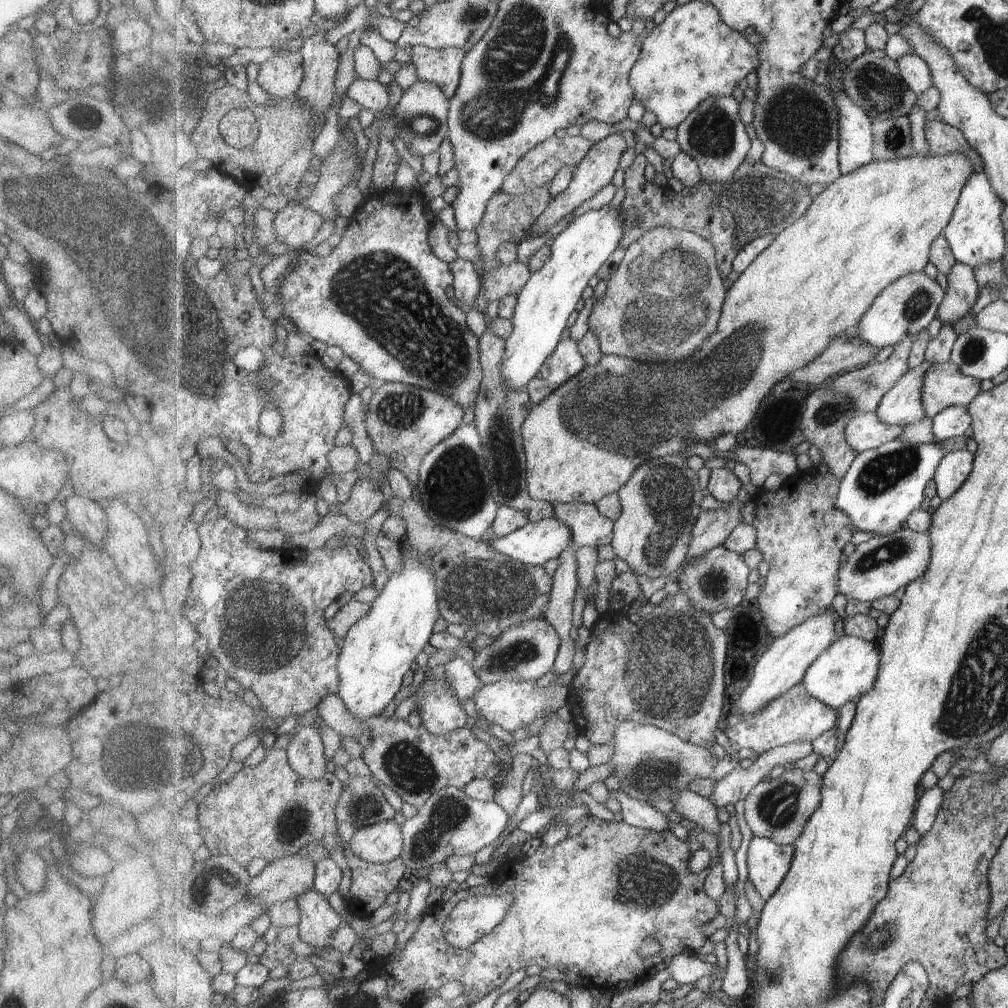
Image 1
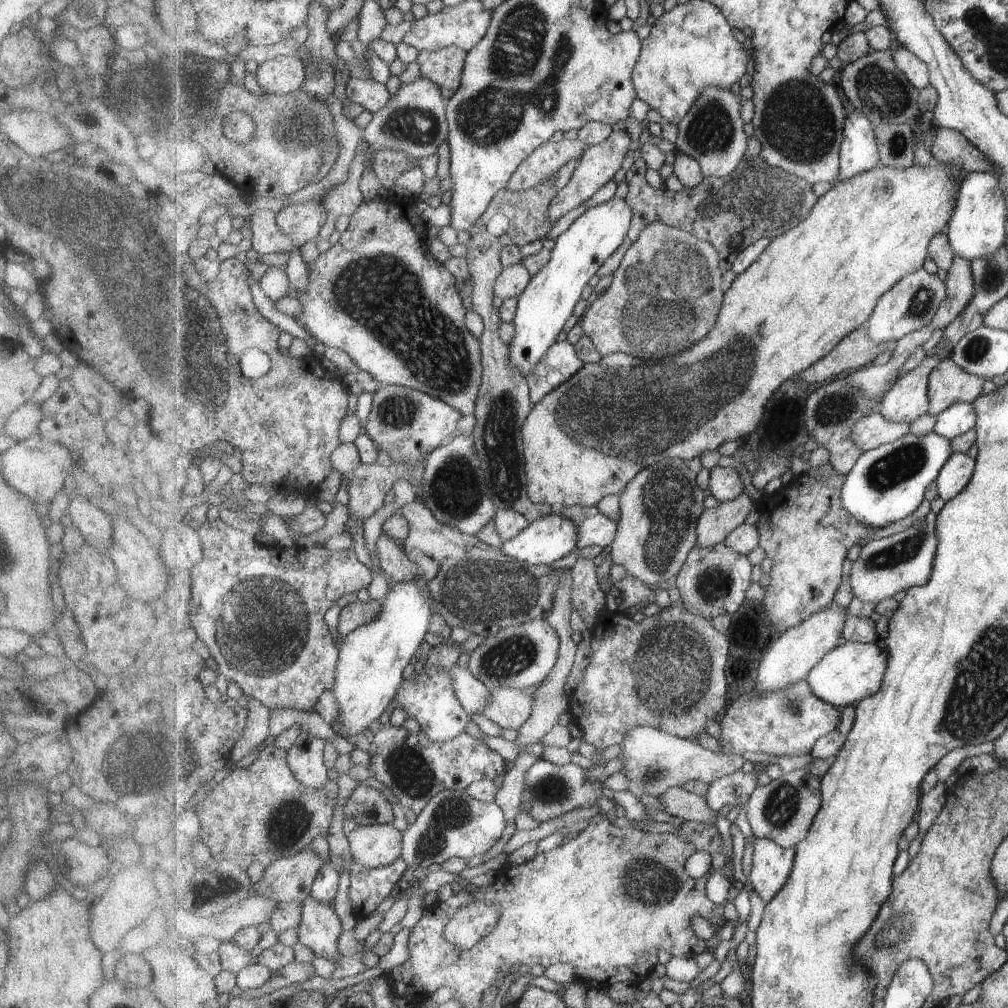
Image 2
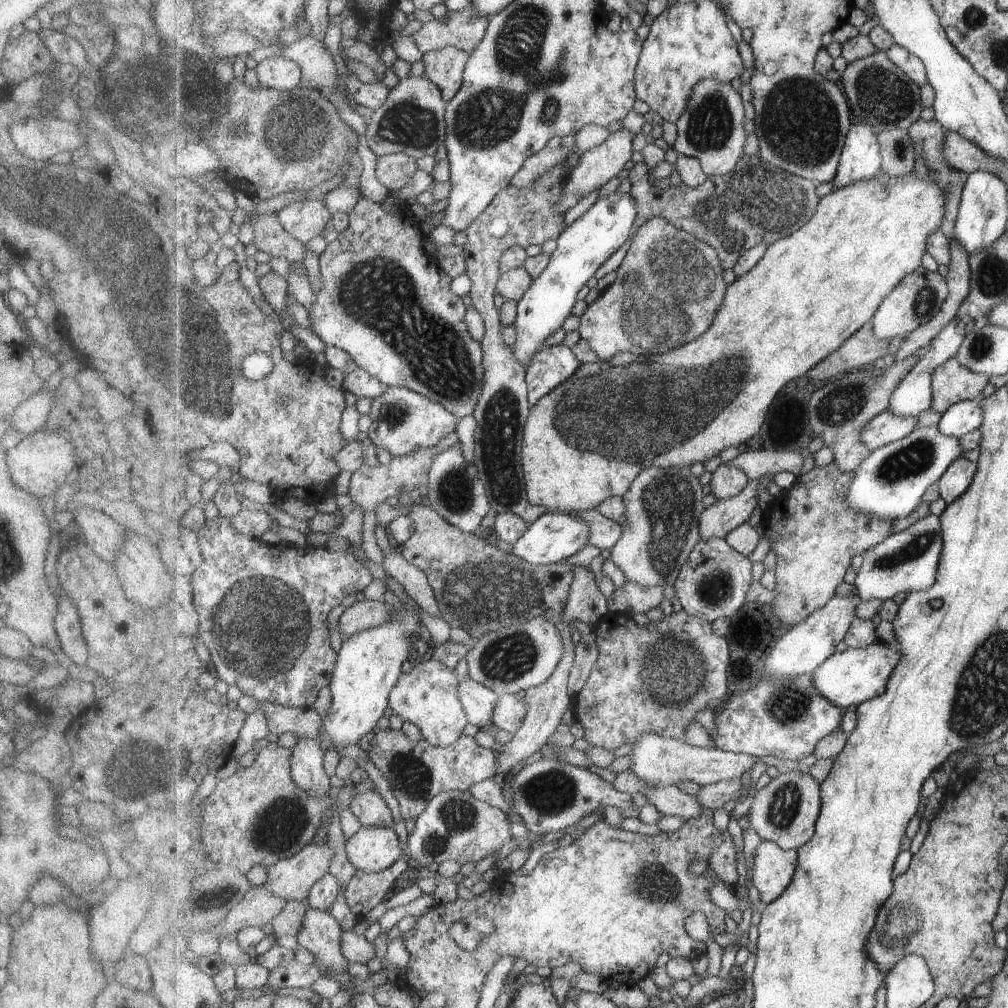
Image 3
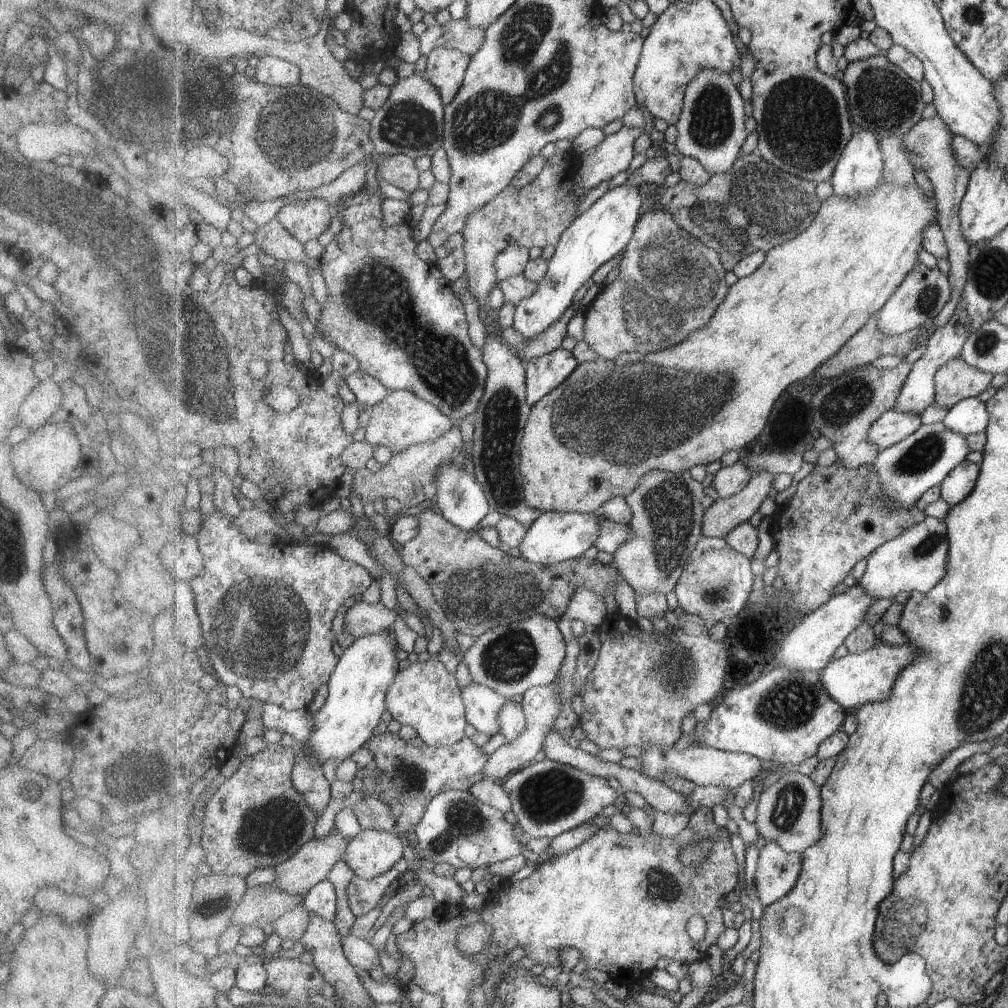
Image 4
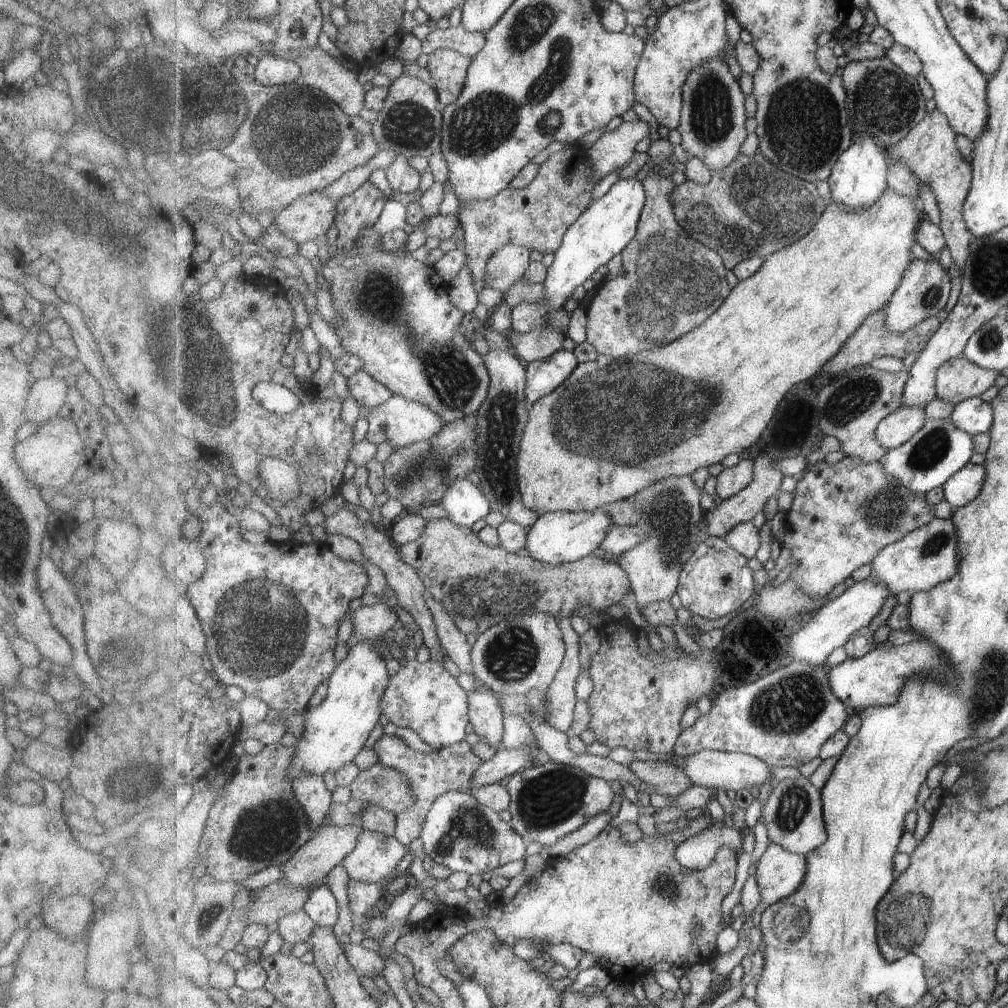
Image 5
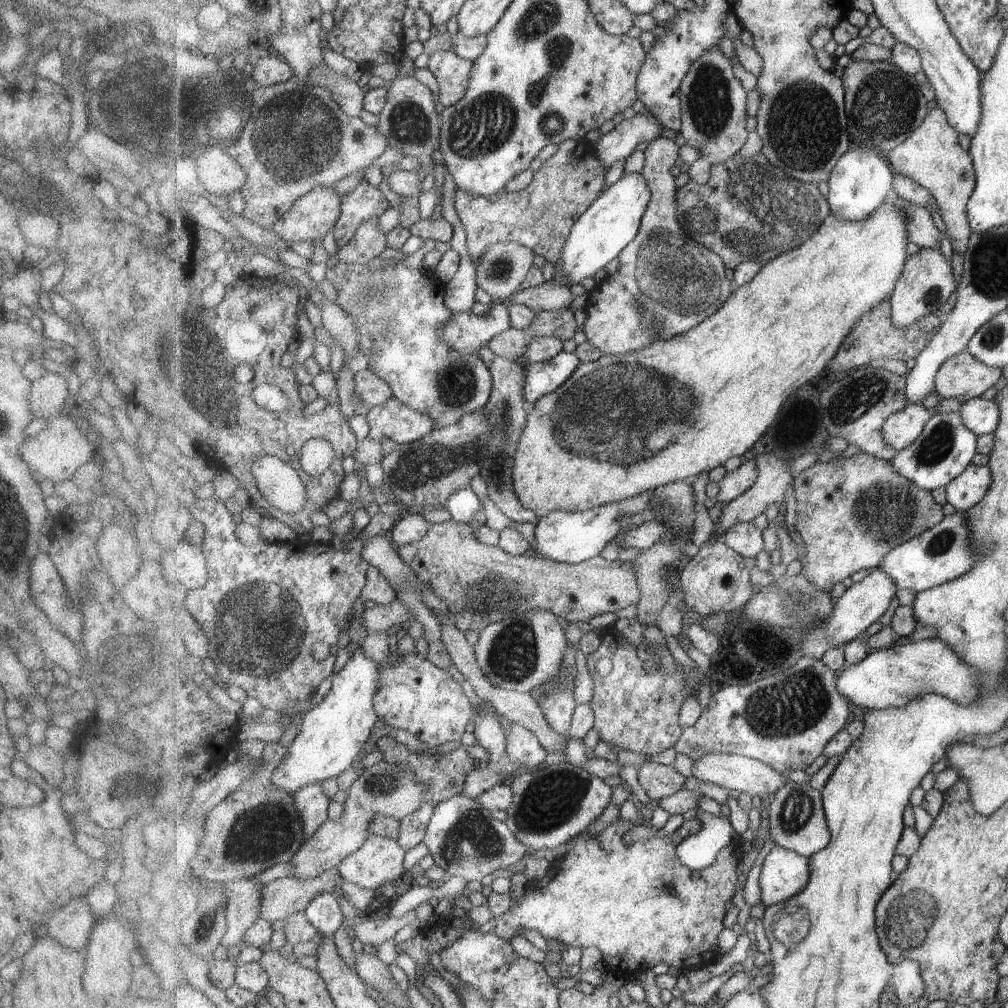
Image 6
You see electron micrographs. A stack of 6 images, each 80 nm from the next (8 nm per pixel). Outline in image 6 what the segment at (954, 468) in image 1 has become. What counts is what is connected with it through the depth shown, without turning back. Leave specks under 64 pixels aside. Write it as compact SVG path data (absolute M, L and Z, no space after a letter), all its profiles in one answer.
M971 463L963 474L944 488L946 500L958 511L966 513L985 498L993 481L992 469L987 464L978 466Z

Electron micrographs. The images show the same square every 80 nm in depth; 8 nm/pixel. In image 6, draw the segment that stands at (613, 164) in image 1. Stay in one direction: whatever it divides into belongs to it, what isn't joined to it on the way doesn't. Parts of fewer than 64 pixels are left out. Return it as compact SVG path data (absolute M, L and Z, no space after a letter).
M649 110L637 113L630 119L623 119L595 143L597 156L607 169L617 160L627 160L641 142L650 143L661 137L663 130L664 124Z

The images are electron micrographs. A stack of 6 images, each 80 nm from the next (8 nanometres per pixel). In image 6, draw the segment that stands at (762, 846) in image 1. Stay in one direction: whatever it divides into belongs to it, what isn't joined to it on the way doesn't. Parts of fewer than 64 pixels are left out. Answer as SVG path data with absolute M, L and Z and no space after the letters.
M775 846L765 857L760 876L762 902L770 907L803 892L809 884L811 871L809 857Z

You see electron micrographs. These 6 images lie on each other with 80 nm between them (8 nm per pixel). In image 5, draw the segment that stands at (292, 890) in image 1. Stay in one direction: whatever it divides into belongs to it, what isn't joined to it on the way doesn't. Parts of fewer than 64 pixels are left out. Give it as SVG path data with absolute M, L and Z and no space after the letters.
M361 812L355 814L355 816L359 816L357 825L341 826L334 825L330 822L324 827L321 827L317 832L314 832L313 838L308 840L295 855L283 865L286 874L285 880L292 887L307 888L317 881L320 881L323 877L333 875L337 871L337 868L340 868L346 856L349 856L349 854L357 848L360 834L365 830L360 820Z

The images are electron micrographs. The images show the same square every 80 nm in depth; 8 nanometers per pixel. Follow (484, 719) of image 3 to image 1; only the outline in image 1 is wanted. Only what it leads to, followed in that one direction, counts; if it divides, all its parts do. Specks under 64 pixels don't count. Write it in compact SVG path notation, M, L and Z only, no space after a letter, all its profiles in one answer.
M455 657L441 669L445 678L452 684L457 698L465 704L467 700L475 698L477 692L486 684L479 678L471 662Z

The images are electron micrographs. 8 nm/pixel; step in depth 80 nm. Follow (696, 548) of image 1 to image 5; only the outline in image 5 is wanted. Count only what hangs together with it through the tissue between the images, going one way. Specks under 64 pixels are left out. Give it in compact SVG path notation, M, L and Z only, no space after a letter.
M761 455L754 459L754 474L753 482L743 491L727 500L720 500L719 504L705 514L707 522L706 536L720 537L725 536L729 531L732 531L738 524L753 520L759 512L763 512L765 504L771 498L777 498L781 493L781 482L785 480L784 472L776 467L776 459L770 456Z

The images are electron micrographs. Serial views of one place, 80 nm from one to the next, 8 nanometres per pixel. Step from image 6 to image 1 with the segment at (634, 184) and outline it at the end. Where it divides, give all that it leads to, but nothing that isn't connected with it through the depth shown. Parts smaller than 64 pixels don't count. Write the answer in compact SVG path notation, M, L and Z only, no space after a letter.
M611 204L578 216L552 244L552 255L541 270L532 273L527 286L518 294L518 303L512 318L513 334L506 340L502 373L506 383L516 389L525 389L538 375L545 361L562 341L563 330L568 328L569 316L575 312L583 290L596 276L613 252L620 247L625 232L621 207Z

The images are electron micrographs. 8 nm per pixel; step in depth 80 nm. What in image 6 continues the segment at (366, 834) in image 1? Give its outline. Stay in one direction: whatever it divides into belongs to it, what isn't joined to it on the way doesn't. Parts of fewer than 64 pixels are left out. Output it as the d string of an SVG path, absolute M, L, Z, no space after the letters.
M373 835L339 866L340 875L364 889L378 891L387 882L394 883L405 874L406 850L398 841Z

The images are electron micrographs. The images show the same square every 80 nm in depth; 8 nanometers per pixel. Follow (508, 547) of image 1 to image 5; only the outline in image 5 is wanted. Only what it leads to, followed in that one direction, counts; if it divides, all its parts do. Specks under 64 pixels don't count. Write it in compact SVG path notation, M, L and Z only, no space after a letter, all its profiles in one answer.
M607 506L594 511L551 511L540 515L539 520L530 528L526 548L529 555L547 564L572 563L601 548L614 524Z

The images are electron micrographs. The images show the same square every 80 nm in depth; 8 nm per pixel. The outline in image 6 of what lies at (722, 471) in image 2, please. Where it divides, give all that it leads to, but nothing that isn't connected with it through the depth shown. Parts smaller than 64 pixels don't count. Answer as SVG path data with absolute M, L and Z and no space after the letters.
M749 459L741 464L739 468L725 474L719 482L717 500L723 501L725 504L733 502L757 482L759 475L756 459Z

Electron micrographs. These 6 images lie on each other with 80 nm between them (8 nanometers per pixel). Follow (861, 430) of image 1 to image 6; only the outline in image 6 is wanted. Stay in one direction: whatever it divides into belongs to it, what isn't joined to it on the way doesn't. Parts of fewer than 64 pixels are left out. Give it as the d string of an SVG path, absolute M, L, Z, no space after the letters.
M909 403L902 411L892 414L884 424L885 440L898 451L911 446L922 435L934 412L921 403Z

